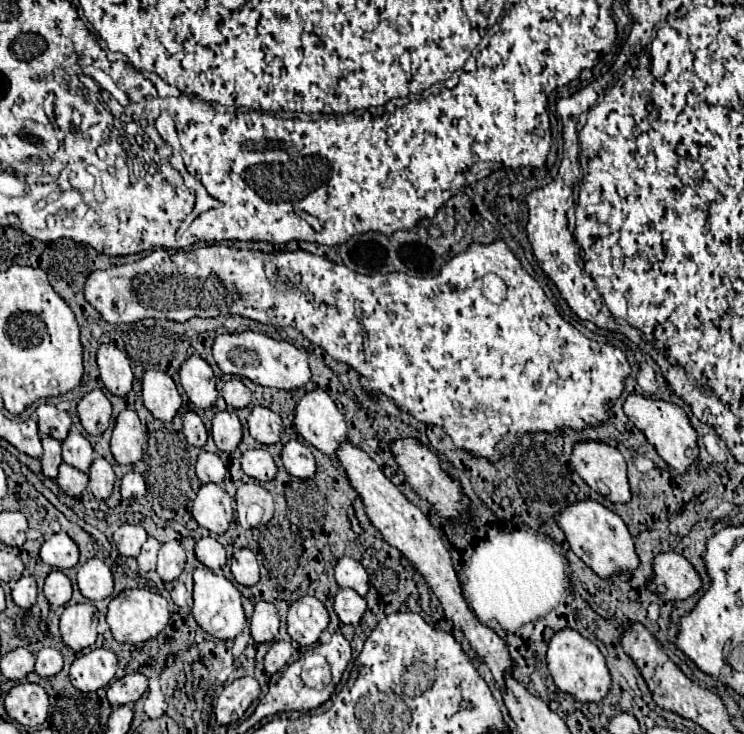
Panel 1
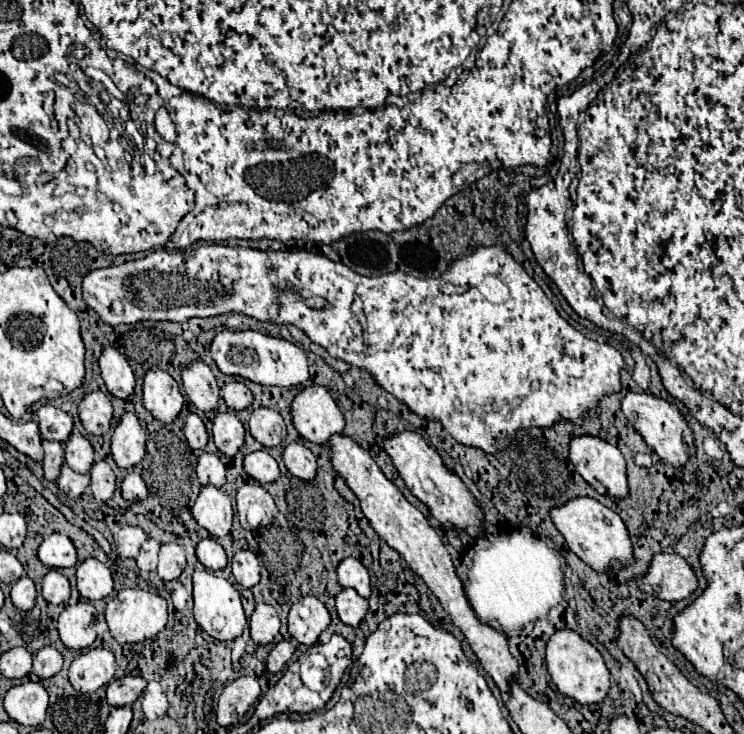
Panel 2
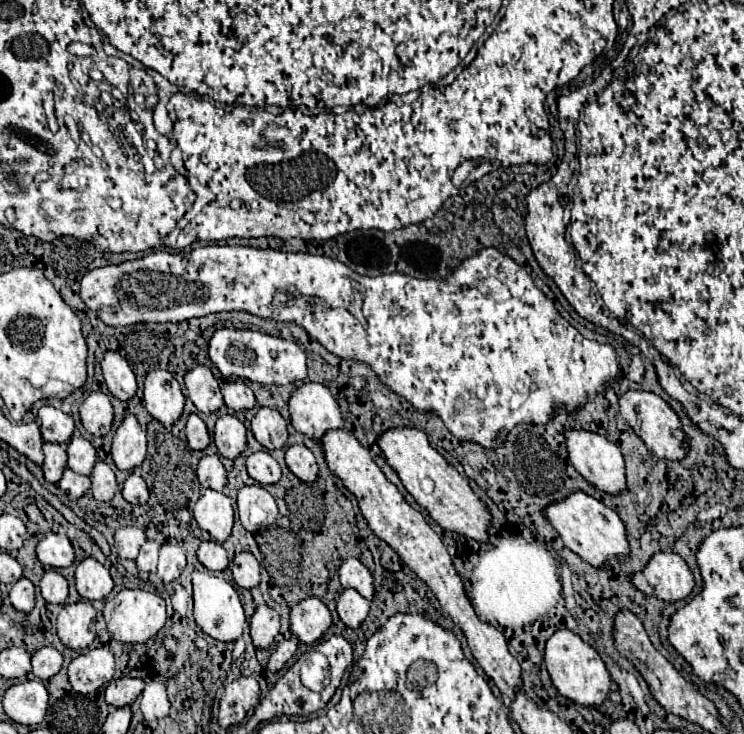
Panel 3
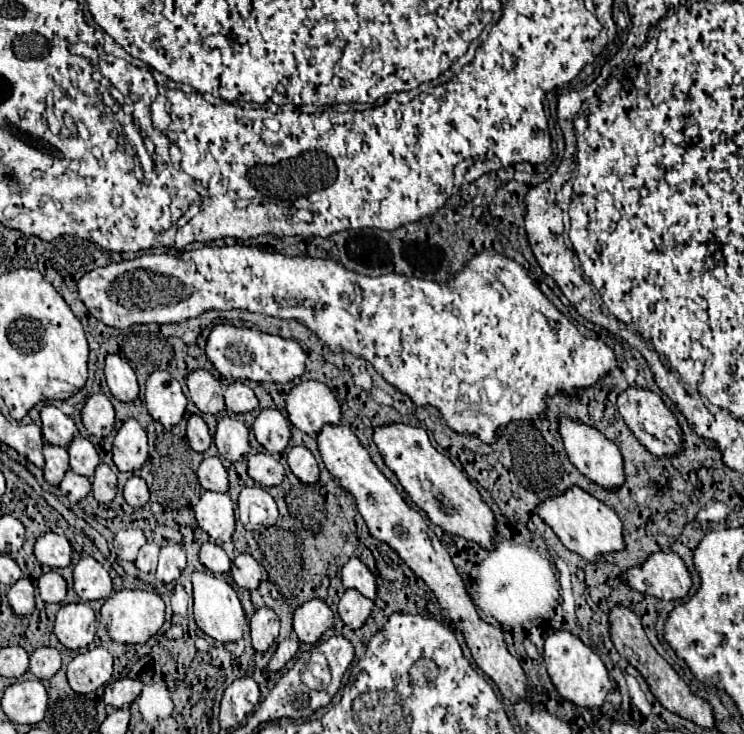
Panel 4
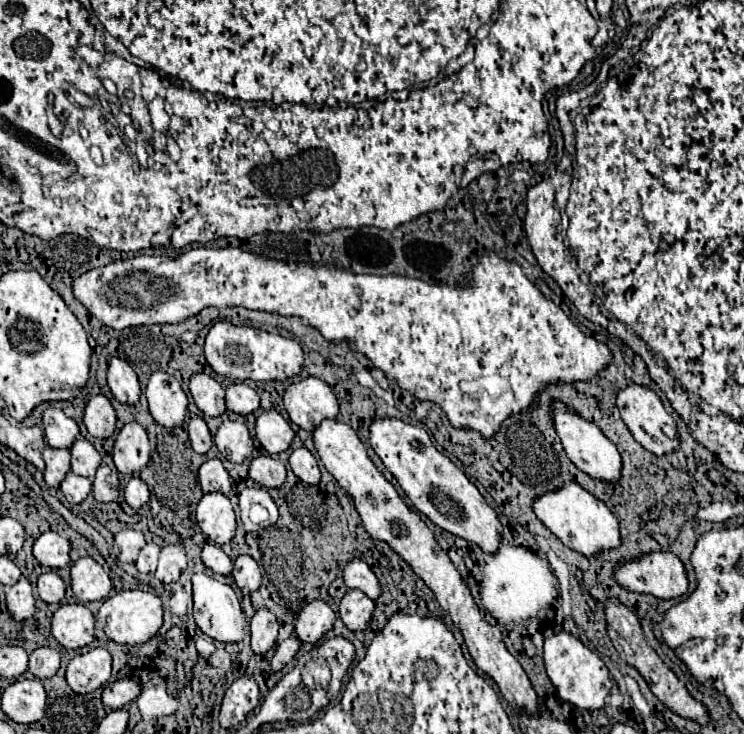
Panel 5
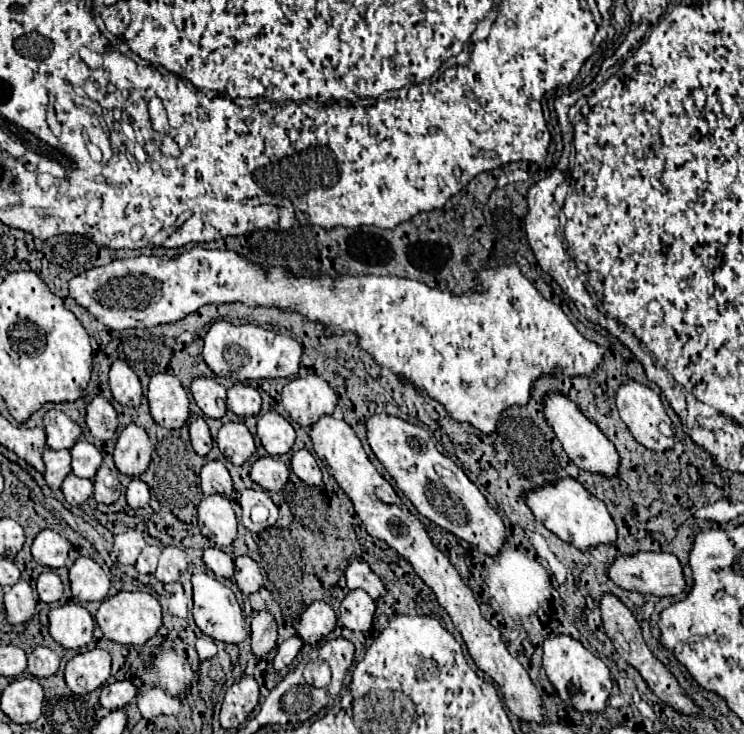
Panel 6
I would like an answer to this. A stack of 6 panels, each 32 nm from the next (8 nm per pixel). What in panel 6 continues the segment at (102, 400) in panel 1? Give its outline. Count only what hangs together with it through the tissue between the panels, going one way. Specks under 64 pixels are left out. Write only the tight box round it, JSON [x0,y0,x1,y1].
[86,396,116,440]

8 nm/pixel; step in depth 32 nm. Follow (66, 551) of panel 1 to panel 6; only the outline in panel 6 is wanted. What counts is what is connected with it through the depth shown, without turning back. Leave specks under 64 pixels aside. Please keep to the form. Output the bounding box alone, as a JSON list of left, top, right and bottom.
[32,530,70,570]

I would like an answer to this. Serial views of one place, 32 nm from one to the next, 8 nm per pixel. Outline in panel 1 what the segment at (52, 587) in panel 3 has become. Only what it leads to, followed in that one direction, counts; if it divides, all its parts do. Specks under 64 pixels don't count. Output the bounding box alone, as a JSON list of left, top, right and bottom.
[44,570,72,606]

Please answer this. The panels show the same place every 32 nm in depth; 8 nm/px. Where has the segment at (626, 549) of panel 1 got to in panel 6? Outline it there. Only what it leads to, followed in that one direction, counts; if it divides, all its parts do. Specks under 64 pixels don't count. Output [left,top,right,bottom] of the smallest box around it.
[526,478,618,552]

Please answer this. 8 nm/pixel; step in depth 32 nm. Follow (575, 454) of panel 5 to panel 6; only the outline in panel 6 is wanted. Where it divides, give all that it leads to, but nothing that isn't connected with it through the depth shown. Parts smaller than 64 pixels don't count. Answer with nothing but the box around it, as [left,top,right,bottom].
[544,394,620,476]

